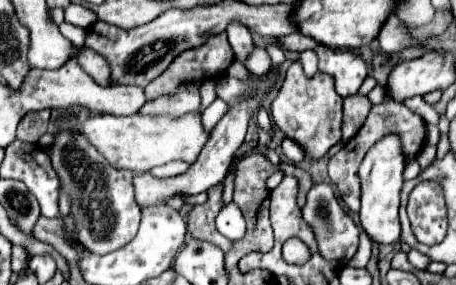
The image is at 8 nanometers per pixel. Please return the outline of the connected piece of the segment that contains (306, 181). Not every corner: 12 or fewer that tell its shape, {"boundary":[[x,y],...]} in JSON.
{"boundary":[[280,164],[284,174],[300,182],[298,202],[306,204],[306,194],[314,186],[314,178],[296,164]]}

